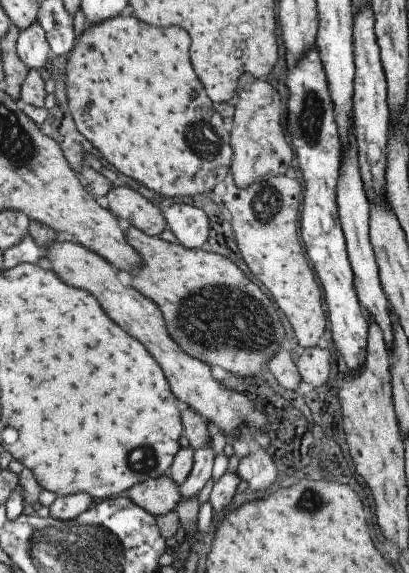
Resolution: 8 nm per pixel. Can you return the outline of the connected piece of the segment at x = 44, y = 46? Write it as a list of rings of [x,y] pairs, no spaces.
[[[36,20],[27,28],[18,29],[16,55],[28,69],[39,70],[49,54],[50,48],[44,30]]]

